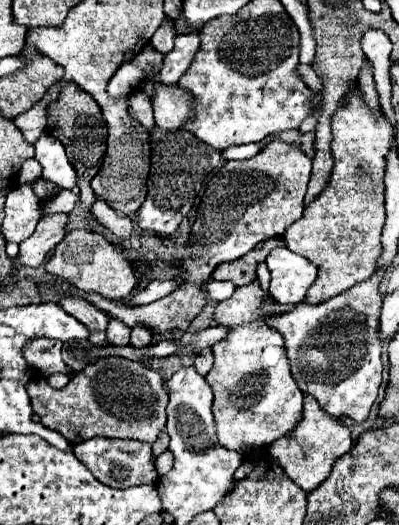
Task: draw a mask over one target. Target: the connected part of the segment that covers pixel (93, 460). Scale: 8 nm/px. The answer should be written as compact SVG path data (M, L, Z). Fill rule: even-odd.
M89 438L77 446L73 446L75 456L83 462L91 474L111 488L131 488L141 484L153 484L159 476L153 468L151 446L137 440L117 440L117 438Z

